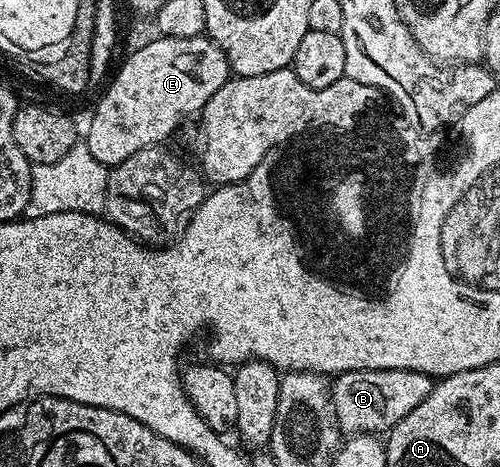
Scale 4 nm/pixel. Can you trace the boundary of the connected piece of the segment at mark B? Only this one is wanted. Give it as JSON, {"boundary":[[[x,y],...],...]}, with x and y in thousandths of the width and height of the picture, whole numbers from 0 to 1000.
{"boundary":[[[710,792],[664,807],[662,837],[674,908],[690,929],[770,929],[790,914],[854,844],[862,844],[868,807],[838,792]]]}

